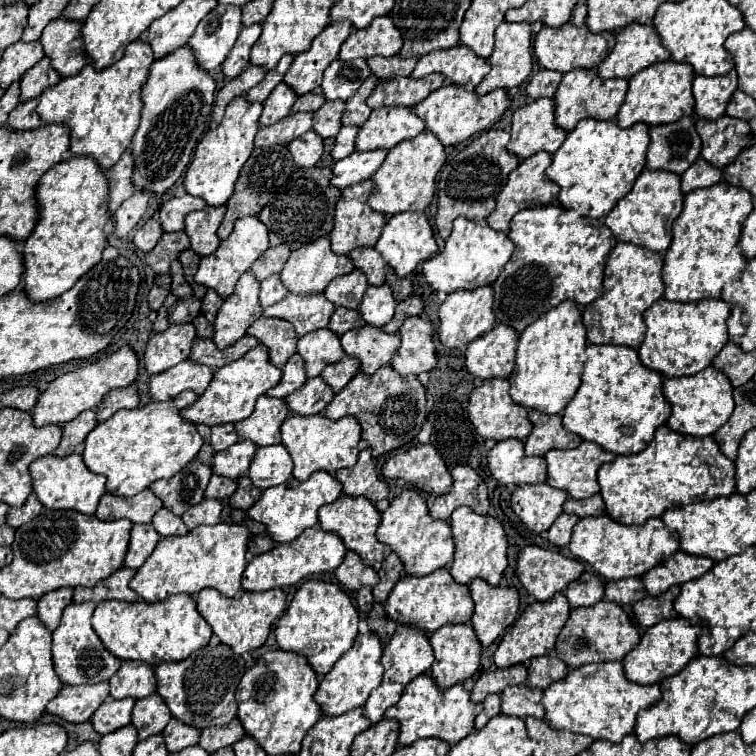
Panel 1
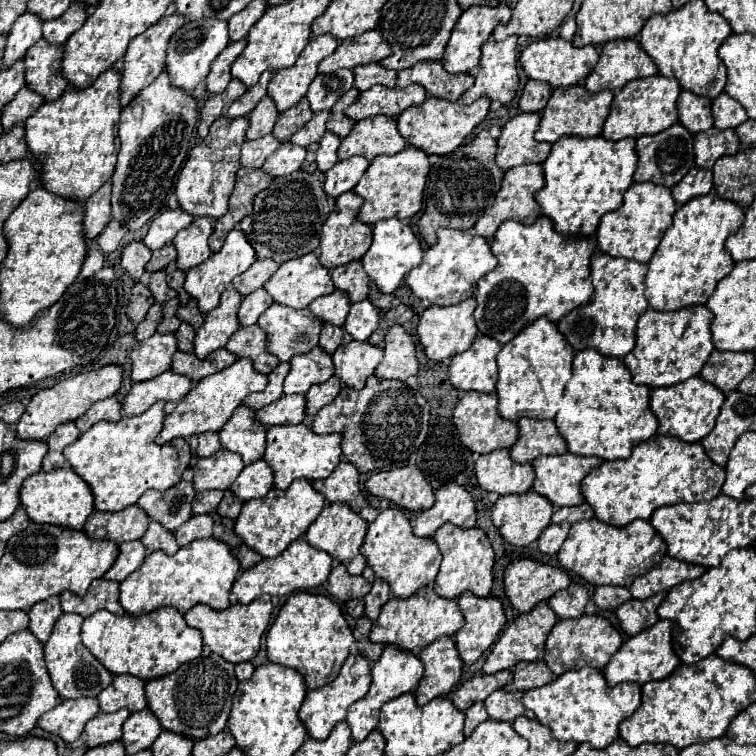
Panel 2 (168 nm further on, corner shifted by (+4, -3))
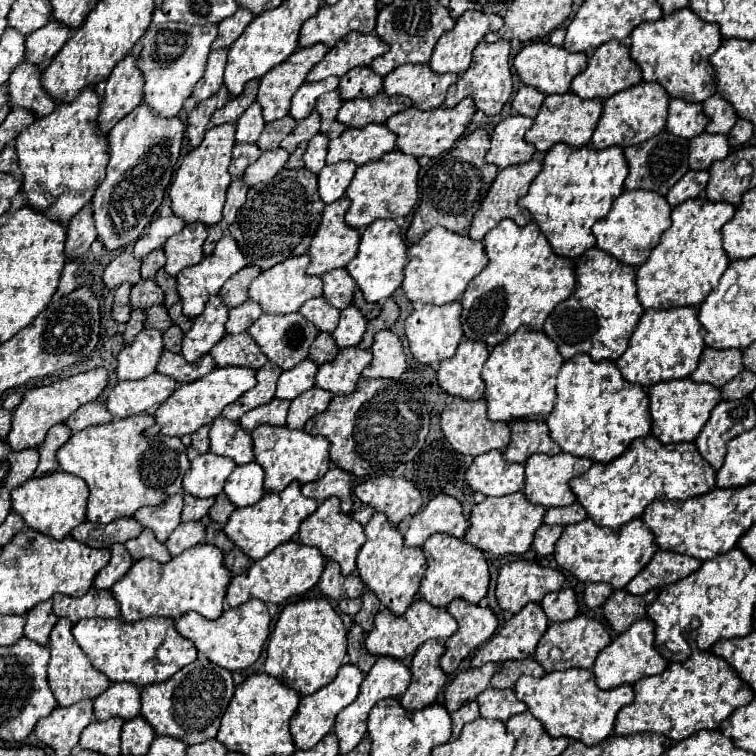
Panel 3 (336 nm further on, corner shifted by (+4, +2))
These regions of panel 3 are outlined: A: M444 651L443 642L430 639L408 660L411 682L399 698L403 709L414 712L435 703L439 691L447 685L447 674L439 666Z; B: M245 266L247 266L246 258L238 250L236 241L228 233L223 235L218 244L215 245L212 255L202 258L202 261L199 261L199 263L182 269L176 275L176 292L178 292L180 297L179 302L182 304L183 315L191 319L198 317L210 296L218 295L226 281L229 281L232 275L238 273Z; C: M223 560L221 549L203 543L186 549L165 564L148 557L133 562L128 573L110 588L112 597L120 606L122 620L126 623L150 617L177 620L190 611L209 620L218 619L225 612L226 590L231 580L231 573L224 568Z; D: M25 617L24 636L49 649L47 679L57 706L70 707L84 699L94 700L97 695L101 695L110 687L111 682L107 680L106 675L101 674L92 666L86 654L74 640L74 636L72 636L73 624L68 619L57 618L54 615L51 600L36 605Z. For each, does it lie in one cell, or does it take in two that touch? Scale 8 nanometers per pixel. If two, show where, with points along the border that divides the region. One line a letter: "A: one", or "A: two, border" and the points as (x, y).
A: one
B: one
C: one
D: two, border (58, 618), (49, 632), (47, 645)

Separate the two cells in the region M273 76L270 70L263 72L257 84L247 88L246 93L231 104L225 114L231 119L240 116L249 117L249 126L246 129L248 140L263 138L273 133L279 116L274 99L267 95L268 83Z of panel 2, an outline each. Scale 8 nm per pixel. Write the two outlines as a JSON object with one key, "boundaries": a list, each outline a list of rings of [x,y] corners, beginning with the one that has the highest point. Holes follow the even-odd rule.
{"boundaries":[[[[270,70],[263,72],[257,84],[247,88],[246,93],[230,105],[225,116],[229,116],[231,119],[240,116],[249,117],[249,112],[254,110],[261,98],[267,95],[268,83],[273,76],[274,74]]],[[[269,95],[261,98],[254,110],[249,112],[249,126],[246,129],[246,139],[263,138],[273,133],[279,113],[275,108],[274,99]]]]}

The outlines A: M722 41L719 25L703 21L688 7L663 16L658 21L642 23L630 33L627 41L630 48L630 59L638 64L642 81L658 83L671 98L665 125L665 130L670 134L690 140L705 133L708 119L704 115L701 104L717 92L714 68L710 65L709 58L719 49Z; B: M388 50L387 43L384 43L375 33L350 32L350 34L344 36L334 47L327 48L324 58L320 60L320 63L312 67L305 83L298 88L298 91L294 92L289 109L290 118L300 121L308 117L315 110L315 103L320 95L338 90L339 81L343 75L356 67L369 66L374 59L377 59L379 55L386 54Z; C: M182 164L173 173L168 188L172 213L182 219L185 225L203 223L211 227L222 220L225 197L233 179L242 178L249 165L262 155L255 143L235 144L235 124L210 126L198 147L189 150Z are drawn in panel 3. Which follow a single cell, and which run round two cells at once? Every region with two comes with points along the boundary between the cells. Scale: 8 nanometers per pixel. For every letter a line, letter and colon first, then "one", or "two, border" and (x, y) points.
A: two, border (671, 99), (681, 98), (700, 104)
B: two, border (339, 78), (331, 75), (321, 81), (305, 82)
C: two, border (235, 144), (231, 148), (231, 159), (227, 168), (227, 171), (233, 178)

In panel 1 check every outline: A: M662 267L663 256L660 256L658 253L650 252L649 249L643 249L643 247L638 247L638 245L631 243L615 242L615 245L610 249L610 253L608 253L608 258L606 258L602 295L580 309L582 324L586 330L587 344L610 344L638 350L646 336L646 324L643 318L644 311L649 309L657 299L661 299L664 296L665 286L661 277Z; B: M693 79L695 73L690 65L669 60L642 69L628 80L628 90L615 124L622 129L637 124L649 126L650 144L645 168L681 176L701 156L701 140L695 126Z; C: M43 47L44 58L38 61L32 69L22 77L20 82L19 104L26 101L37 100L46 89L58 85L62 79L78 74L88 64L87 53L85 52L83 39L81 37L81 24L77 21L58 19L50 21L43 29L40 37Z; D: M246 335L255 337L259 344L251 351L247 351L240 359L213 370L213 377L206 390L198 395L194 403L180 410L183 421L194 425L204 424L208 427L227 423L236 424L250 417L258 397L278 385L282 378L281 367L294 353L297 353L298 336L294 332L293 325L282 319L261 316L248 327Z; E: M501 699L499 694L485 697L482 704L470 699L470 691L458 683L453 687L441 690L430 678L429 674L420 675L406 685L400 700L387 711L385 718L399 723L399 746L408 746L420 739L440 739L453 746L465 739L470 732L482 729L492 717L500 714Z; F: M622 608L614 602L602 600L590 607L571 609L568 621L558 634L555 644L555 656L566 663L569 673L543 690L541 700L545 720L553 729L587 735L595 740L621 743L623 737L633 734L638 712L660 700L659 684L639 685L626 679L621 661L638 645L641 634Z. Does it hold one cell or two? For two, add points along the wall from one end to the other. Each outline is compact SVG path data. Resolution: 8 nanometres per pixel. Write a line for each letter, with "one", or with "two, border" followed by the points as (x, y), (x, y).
A: one
B: two, border (693, 115), (682, 116), (674, 122), (649, 126)
C: two, border (44, 55), (49, 64), (62, 78)
D: two, border (259, 344), (262, 343), (266, 347), (269, 362), (280, 368)
E: two, border (482, 704), (481, 710), (474, 718), (475, 729)
F: two, border (620, 662), (618, 660), (589, 662), (569, 670)

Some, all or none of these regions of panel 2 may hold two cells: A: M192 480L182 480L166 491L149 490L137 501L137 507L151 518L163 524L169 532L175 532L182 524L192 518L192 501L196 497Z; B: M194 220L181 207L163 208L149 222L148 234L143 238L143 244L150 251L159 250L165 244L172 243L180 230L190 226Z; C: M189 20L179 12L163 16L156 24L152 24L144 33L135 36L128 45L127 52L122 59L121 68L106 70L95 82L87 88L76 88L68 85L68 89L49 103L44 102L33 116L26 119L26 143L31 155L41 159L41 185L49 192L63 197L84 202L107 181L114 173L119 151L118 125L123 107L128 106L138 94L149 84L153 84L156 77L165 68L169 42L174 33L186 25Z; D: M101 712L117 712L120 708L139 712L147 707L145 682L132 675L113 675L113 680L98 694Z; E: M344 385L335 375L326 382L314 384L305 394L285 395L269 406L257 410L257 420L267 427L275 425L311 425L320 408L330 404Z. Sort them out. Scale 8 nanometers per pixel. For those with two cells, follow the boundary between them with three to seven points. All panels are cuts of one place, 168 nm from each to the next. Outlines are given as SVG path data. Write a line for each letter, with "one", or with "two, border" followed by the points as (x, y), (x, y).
A: one
B: one
C: two, border (121, 68), (119, 99), (123, 106)
D: one
E: two, border (305, 394), (305, 409), (305, 423)

